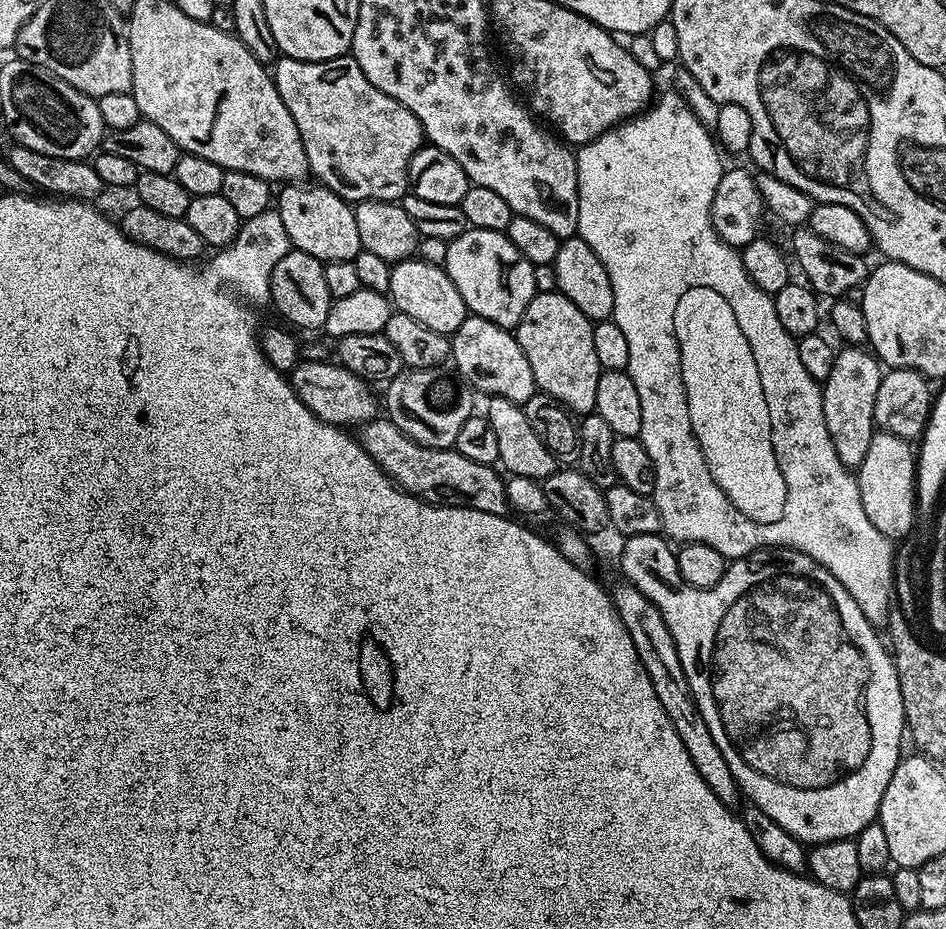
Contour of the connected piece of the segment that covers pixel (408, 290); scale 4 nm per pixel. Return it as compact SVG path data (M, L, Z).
M416 259L399 260L392 265L390 286L387 290L392 307L402 314L410 314L410 318L422 322L422 326L427 326L430 330L438 330L438 334L451 337L470 314L466 302L462 302L462 294L458 294L458 286L450 282L448 272L443 266L439 263L431 264L428 260Z

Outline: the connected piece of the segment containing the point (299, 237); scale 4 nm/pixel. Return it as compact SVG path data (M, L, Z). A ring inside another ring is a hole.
M288 182L278 192L278 211L289 245L321 262L355 261L361 252L355 207L319 182Z

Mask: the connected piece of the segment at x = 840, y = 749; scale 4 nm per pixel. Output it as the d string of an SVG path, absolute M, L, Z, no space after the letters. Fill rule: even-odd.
M634 534L623 541L624 549L620 552L620 572L625 581L633 584L666 618L666 626L670 629L670 638L674 638L674 646L678 650L678 658L682 662L682 670L686 674L686 682L694 694L694 702L698 710L702 710L702 718L706 718L706 726L722 750L722 758L726 758L726 766L730 766L730 774L734 774L736 784L745 797L752 799L752 804L764 816L769 816L782 831L796 840L801 840L804 846L830 842L831 840L851 840L855 838L866 826L870 826L880 814L882 794L886 794L886 786L890 786L890 778L902 759L900 743L906 740L906 725L903 712L902 692L899 689L898 674L895 666L888 667L888 688L882 692L868 692L870 686L870 662L860 648L860 644L852 642L852 636L844 634L844 620L834 616L830 604L826 600L824 590L810 588L822 584L820 580L812 580L812 576L798 574L790 576L790 572L798 570L818 570L819 563L814 562L806 554L793 548L759 548L748 556L733 560L728 565L726 574L722 574L722 582L718 586L709 588L695 588L687 584L678 574L676 552L671 548L669 541L660 534ZM814 606L824 606L824 630L816 628L816 620L808 620L808 612Z

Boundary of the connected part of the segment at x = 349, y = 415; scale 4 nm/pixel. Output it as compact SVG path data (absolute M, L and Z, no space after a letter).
M306 360L300 363L290 373L294 394L319 420L337 426L363 426L377 419L376 396L372 393L373 385L358 372L345 368L343 363L332 360Z

